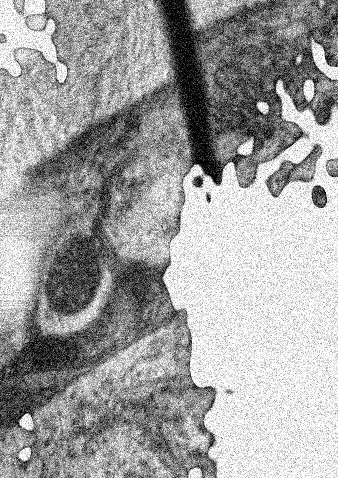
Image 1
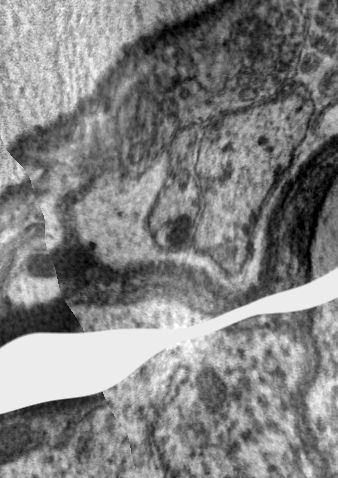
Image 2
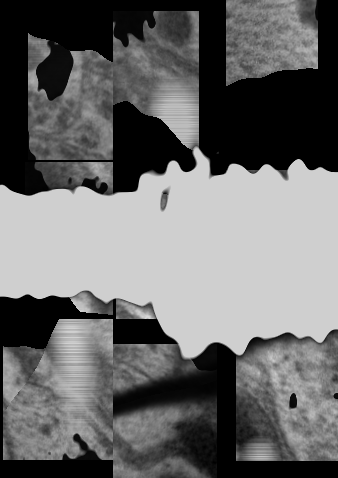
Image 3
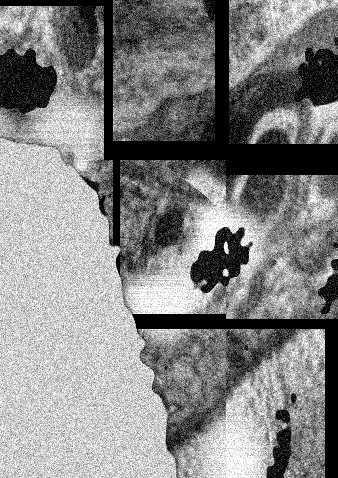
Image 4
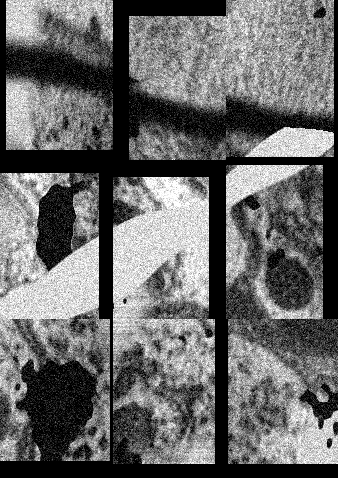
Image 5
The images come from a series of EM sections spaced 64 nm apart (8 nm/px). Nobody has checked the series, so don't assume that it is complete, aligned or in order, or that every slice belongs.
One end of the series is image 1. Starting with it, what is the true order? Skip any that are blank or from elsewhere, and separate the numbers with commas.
1, 4, 5, 3, 2

